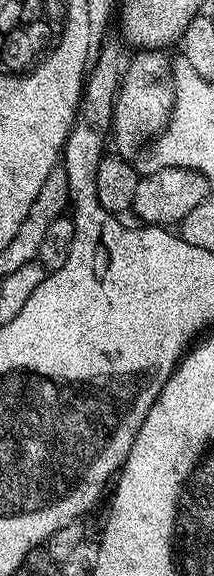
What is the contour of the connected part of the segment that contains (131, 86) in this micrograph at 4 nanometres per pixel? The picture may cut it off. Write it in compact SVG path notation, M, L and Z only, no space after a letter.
M164 51L137 52L136 58L127 62L120 78L120 88L116 90L110 141L113 146L116 144L115 152L125 159L133 156L132 149L143 150L149 142L159 137L172 119L176 91L170 80L168 55Z

